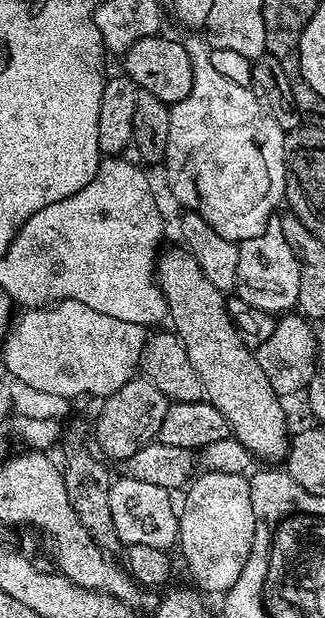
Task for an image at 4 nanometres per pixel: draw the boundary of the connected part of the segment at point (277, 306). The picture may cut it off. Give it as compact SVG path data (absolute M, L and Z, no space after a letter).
M268 228L266 233L238 242L238 246L237 296L253 307L261 307L266 313L283 315L294 310L299 303L299 260L293 251L289 251L282 228Z

